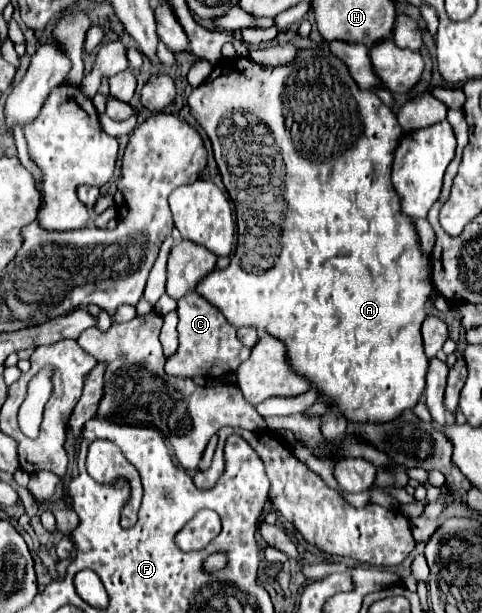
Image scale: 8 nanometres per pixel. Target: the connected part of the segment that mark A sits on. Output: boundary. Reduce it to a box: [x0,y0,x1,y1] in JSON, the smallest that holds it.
[188,46,432,422]

